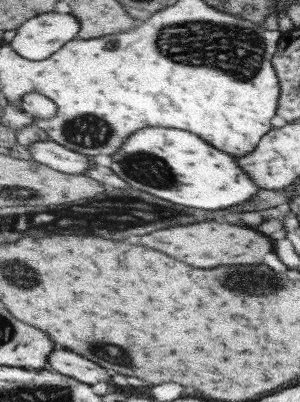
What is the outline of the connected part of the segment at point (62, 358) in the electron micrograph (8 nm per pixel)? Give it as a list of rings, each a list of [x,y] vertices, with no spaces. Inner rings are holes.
[[[56,350],[54,358],[50,358],[50,366],[54,370],[58,370],[60,374],[66,374],[70,378],[76,378],[80,382],[86,384],[98,384],[98,382],[110,382],[110,374],[106,368],[102,368],[100,364],[86,360],[78,354],[74,354],[72,350]]]

